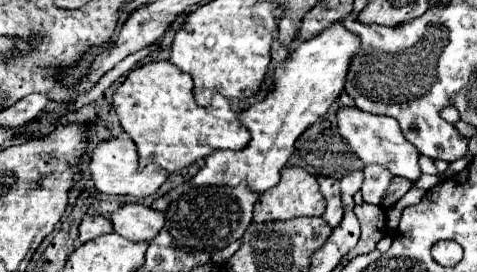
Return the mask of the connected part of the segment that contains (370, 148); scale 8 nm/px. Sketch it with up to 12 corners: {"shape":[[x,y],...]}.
{"shape":[[338,110],[338,130],[364,164],[420,178],[418,148],[390,116]]}

